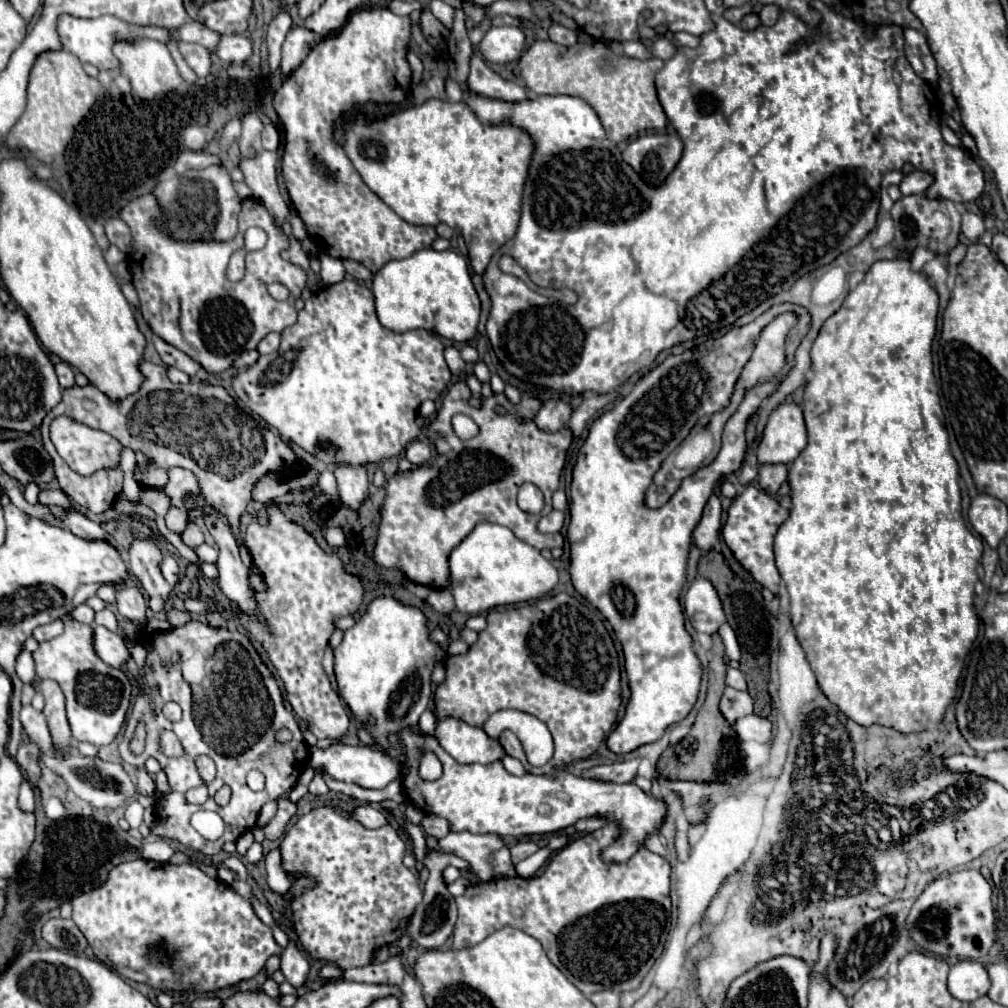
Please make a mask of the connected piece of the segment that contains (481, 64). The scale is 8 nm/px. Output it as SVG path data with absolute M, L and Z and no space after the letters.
M472 54L472 58L470 58L468 88L482 94L482 96L512 100L512 102L524 100L528 96L520 84L506 80L500 74L496 74L492 68L488 68L486 62L478 54Z

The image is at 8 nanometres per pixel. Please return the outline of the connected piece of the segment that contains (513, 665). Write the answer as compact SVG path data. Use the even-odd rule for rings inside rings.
M560 592L528 604L520 604L516 608L492 610L486 616L486 622L486 628L478 634L478 642L472 644L466 654L448 656L446 680L436 688L434 696L438 718L456 716L460 720L468 720L468 724L482 726L490 714L502 708L516 708L540 718L554 736L554 756L546 766L530 766L520 740L510 730L504 730L498 738L506 754L518 758L530 774L550 774L558 768L564 768L564 764L592 756L598 750L600 742L610 734L616 722L618 708L622 704L618 654L598 614L592 608L588 610L566 592Z

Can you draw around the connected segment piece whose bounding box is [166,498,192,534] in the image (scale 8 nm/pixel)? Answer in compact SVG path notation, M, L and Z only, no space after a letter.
M188 498L186 500L186 508L170 508L168 514L166 514L166 526L176 532L176 534L182 534L186 524L188 524L188 516L186 516L186 510L192 506L192 500Z

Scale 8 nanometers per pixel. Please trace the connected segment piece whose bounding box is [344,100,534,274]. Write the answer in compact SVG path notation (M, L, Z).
M426 100L420 106L396 110L376 120L370 120L366 112L358 112L346 124L344 132L344 152L368 188L408 224L438 226L440 222L446 222L448 226L460 228L470 252L470 268L476 274L482 274L496 248L516 234L524 176L528 174L532 148L534 144L530 136L520 128L510 124L480 124L464 101L452 104L442 100Z

